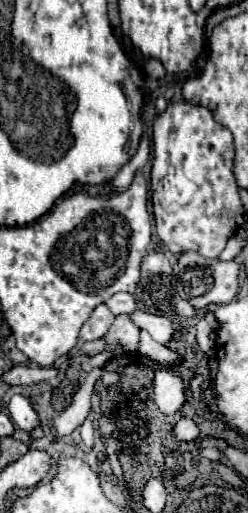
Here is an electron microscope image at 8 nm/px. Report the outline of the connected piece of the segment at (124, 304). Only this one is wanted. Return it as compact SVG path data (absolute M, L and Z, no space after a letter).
M116 293L112 295L108 301L106 301L108 309L114 313L114 315L122 315L122 313L132 313L136 311L136 301L130 293Z

